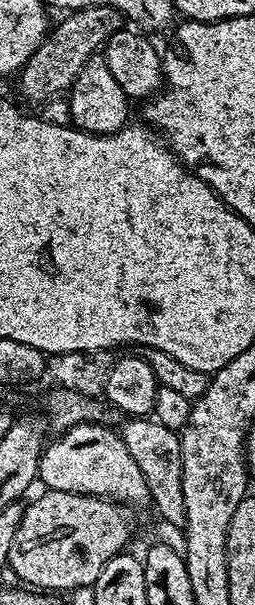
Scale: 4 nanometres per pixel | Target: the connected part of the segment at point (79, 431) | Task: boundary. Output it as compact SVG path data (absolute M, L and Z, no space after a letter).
M103 423L78 425L72 429L64 429L58 434L55 442L48 444L39 455L38 480L44 481L47 489L69 491L70 493L88 493L90 497L105 497L109 501L122 503L124 506L139 505L148 500L145 475L141 475L141 467L129 455L129 447L125 447L122 436L115 433Z

